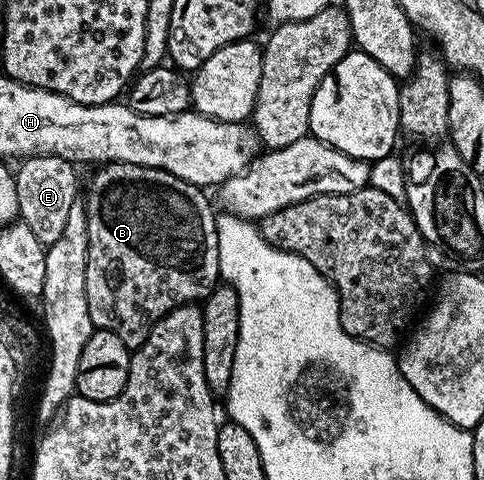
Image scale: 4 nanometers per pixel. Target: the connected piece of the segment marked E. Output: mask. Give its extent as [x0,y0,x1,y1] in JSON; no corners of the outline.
[16,155,79,245]

